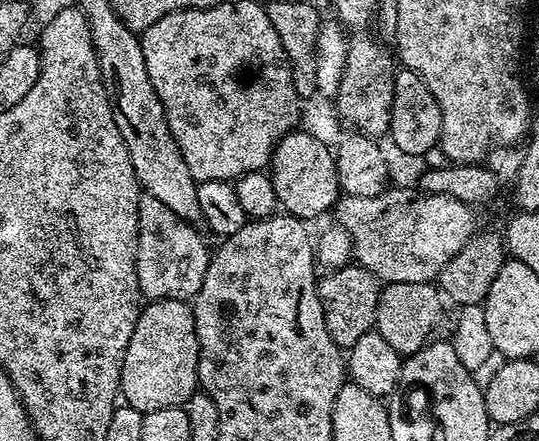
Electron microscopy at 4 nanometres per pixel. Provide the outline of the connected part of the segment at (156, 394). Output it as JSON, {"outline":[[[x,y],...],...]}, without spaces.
{"outline":[[[151,301],[139,311],[139,318],[133,327],[129,347],[121,367],[119,391],[126,406],[141,413],[152,413],[158,409],[173,409],[186,406],[199,385],[199,336],[195,330],[195,314],[186,301]]]}

